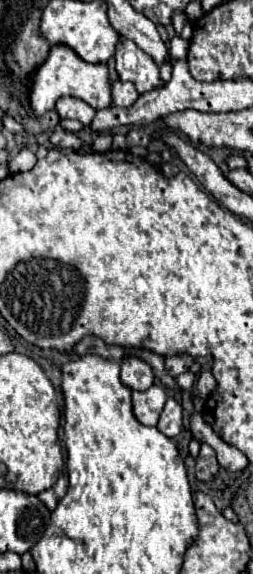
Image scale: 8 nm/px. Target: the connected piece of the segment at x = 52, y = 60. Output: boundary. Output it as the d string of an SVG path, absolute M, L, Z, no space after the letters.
M54 46L50 48L50 54L46 62L36 70L32 92L30 92L30 110L34 116L42 116L48 110L54 110L54 104L62 96L74 96L80 100L86 100L94 110L108 108L110 106L110 76L106 64L88 64L82 58L78 58L70 48L66 46Z

